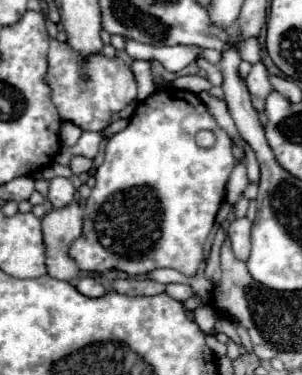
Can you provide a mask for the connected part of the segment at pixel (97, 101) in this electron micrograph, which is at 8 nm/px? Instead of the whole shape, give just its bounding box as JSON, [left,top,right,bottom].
[45,39,137,131]

